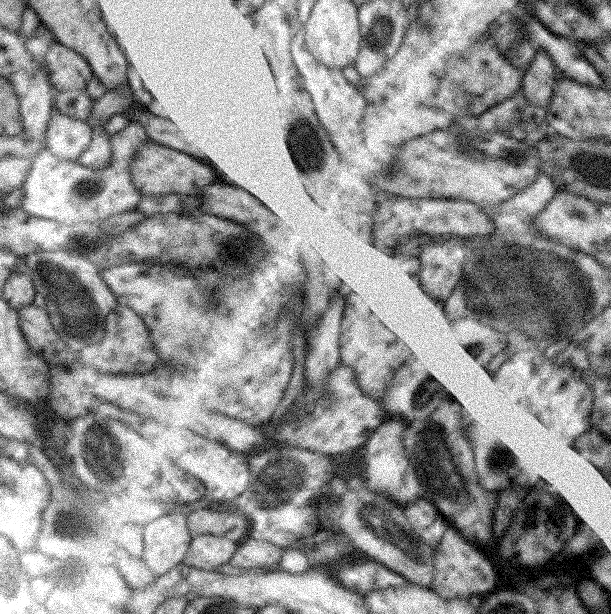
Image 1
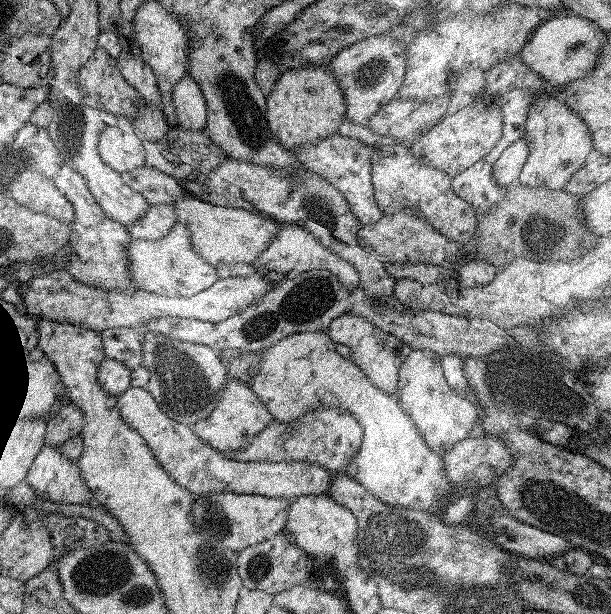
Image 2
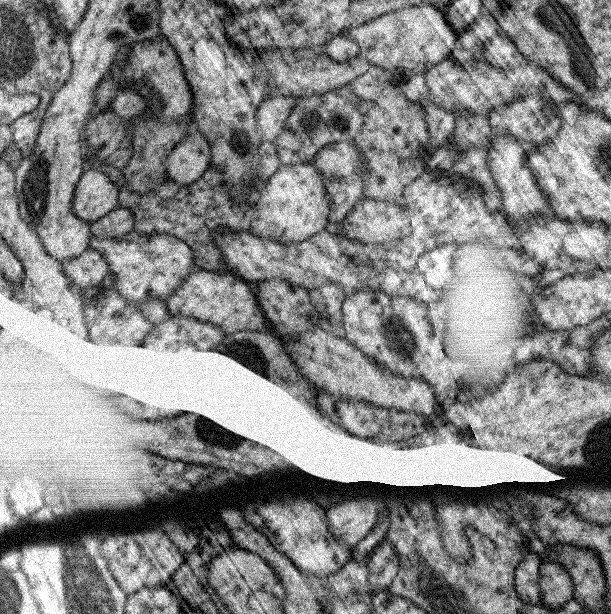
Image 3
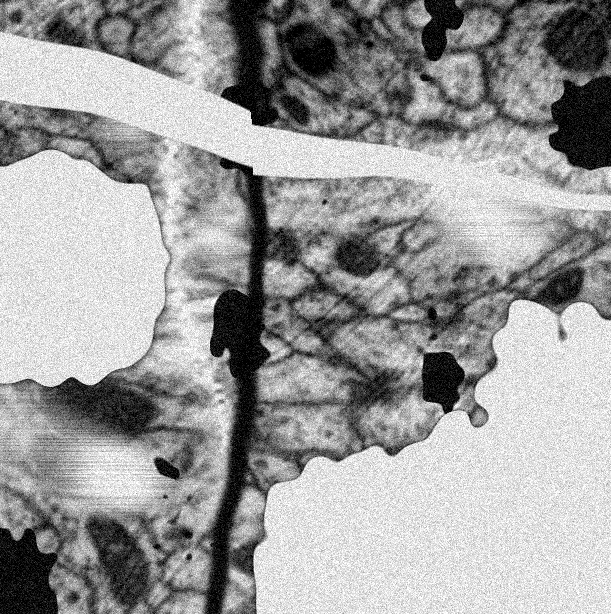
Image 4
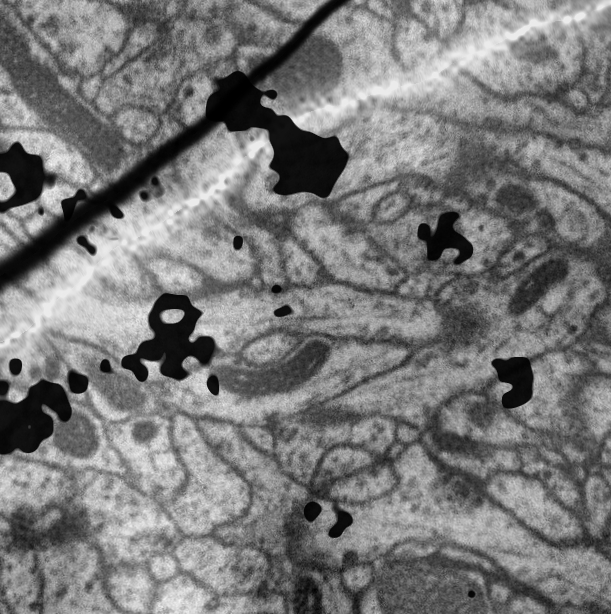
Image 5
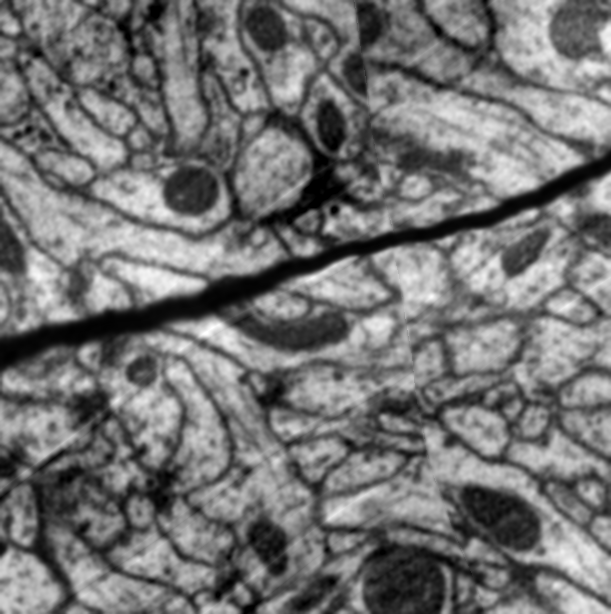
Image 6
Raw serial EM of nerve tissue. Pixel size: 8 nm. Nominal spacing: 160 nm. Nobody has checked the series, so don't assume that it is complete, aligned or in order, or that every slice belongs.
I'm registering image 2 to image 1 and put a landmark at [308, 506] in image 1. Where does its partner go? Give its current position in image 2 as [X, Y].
[424, 571]

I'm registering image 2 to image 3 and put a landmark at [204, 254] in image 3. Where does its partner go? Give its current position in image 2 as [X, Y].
[259, 211]

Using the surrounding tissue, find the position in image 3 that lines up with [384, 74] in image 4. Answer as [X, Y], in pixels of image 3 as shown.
[423, 129]

